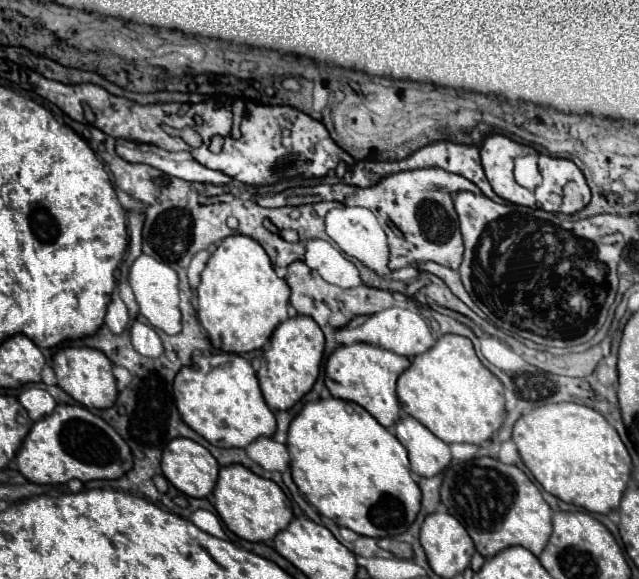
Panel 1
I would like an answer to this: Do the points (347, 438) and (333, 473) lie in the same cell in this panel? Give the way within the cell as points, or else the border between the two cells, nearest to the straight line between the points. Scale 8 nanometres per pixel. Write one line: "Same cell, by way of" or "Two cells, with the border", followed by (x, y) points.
Same cell, by way of (333, 462)

